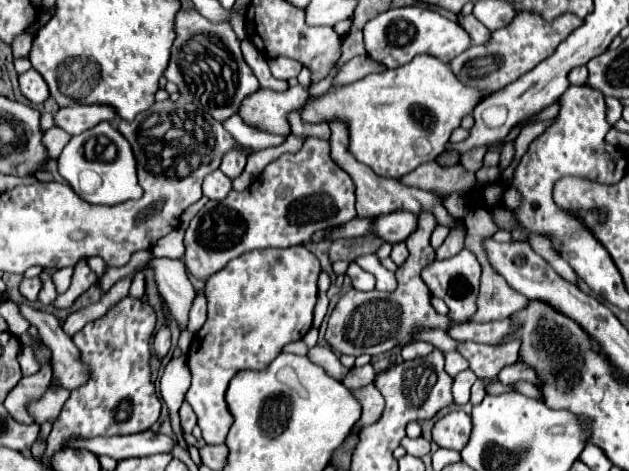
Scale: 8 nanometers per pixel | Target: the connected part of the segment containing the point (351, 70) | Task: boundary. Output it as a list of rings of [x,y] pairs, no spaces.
[[[356,56],[352,58],[350,62],[344,64],[344,68],[338,72],[338,76],[334,78],[332,86],[330,88],[340,88],[340,86],[348,86],[356,80],[362,80],[364,76],[368,74],[374,74],[374,72],[384,72],[386,66],[384,64],[378,64],[378,62],[372,62],[368,56]]]

